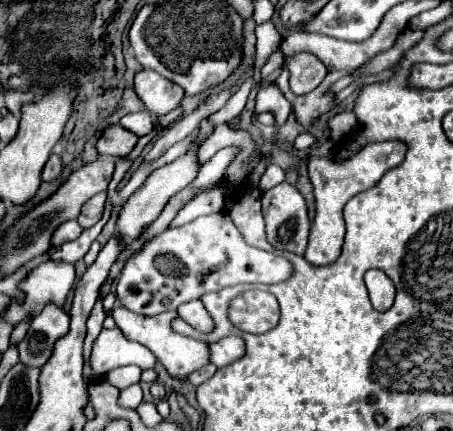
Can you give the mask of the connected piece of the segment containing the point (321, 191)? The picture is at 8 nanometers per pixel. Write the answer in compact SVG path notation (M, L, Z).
M384 141L384 143L372 143L364 147L358 155L344 163L336 163L334 159L328 157L308 157L308 173L310 181L314 185L314 197L316 197L316 217L310 227L310 237L308 237L308 247L306 247L306 261L312 265L330 265L338 259L342 241L344 241L344 219L342 219L342 209L346 201L360 193L370 189L388 169L396 167L406 153L406 145L400 141Z

